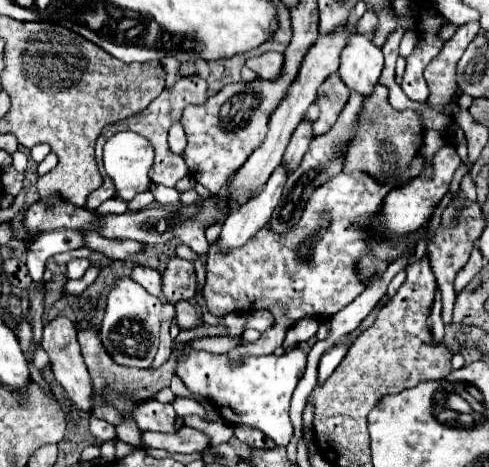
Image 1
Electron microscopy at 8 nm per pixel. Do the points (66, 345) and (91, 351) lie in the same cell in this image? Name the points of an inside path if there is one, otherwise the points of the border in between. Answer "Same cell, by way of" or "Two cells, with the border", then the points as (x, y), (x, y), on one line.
Two cells, with the border (78, 326), (77, 340), (81, 347), (82, 357), (85, 359), (89, 374), (91, 375), (91, 382), (94, 393)

